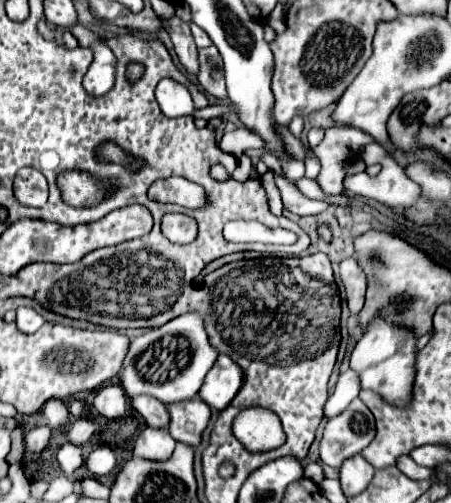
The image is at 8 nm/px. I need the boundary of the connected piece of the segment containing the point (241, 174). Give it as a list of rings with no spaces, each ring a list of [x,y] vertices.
[[[241,155],[239,157],[239,163],[237,163],[237,169],[235,169],[235,173],[233,173],[233,177],[237,179],[237,181],[247,181],[249,179],[249,173],[251,173],[251,159],[247,157],[247,155]]]

